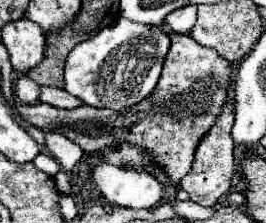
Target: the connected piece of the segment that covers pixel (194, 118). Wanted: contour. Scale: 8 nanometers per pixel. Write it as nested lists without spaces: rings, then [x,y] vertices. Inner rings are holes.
[[[171,34],[171,48],[165,58],[163,74],[157,84],[157,92],[153,92],[153,96],[149,96],[149,100],[141,100],[141,104],[135,104],[133,108],[119,110],[119,112],[99,110],[93,106],[79,106],[73,110],[61,110],[61,108],[43,104],[43,102],[33,104],[33,106],[19,106],[19,112],[29,124],[33,124],[41,130],[59,132],[59,134],[67,136],[71,142],[79,144],[85,152],[103,152],[105,148],[117,146],[123,142],[137,146],[137,148],[143,148],[143,152],[147,156],[151,156],[151,160],[161,168],[167,182],[179,184],[181,178],[191,170],[193,152],[195,152],[195,146],[197,146],[201,134],[205,134],[211,128],[211,124],[217,120],[217,114],[221,112],[221,106],[227,98],[229,80],[231,80],[231,64],[227,60],[217,56],[211,48],[199,46],[187,34]]]

